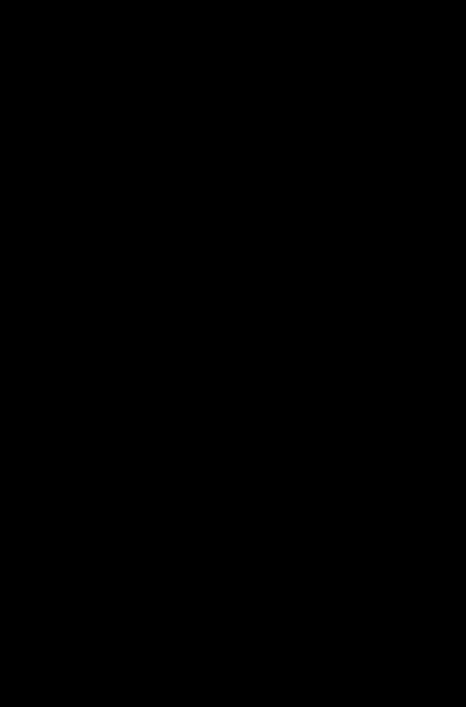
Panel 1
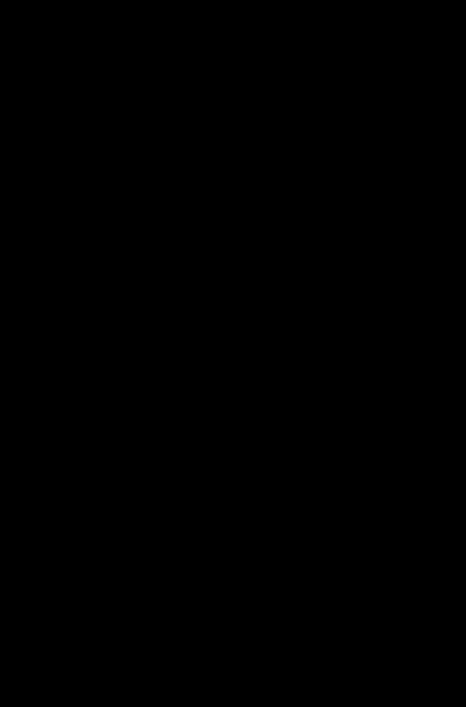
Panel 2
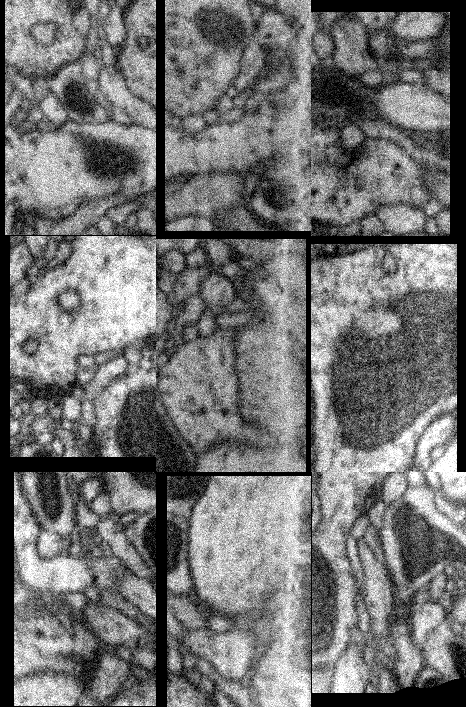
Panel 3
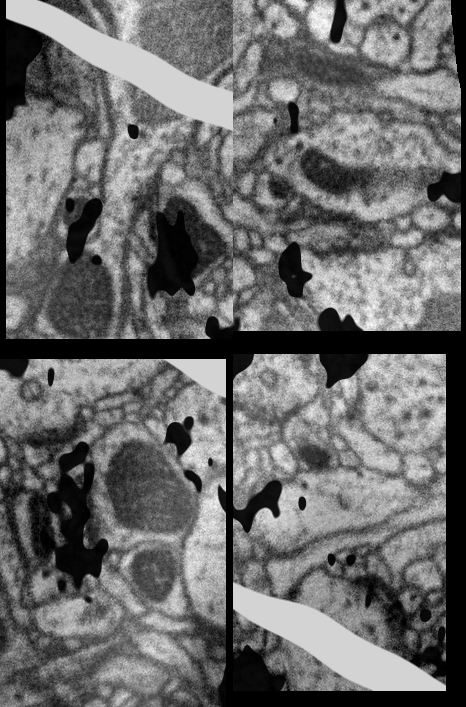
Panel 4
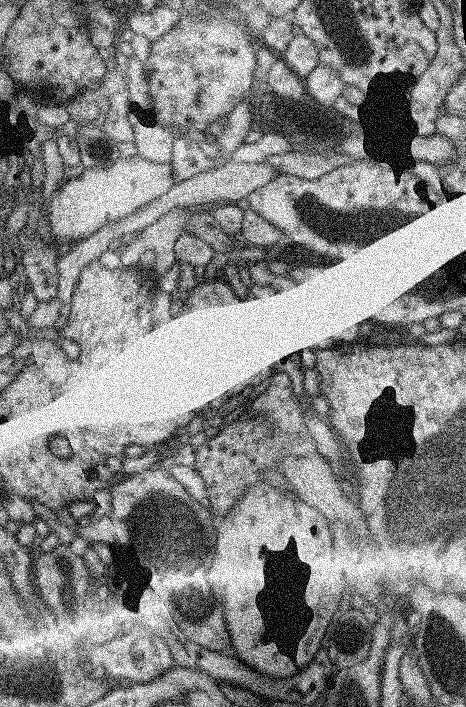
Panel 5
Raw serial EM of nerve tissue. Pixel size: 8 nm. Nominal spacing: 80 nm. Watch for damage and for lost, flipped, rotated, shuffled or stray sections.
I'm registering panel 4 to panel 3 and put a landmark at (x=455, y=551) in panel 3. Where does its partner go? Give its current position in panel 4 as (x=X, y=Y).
(x=232, y=250)

